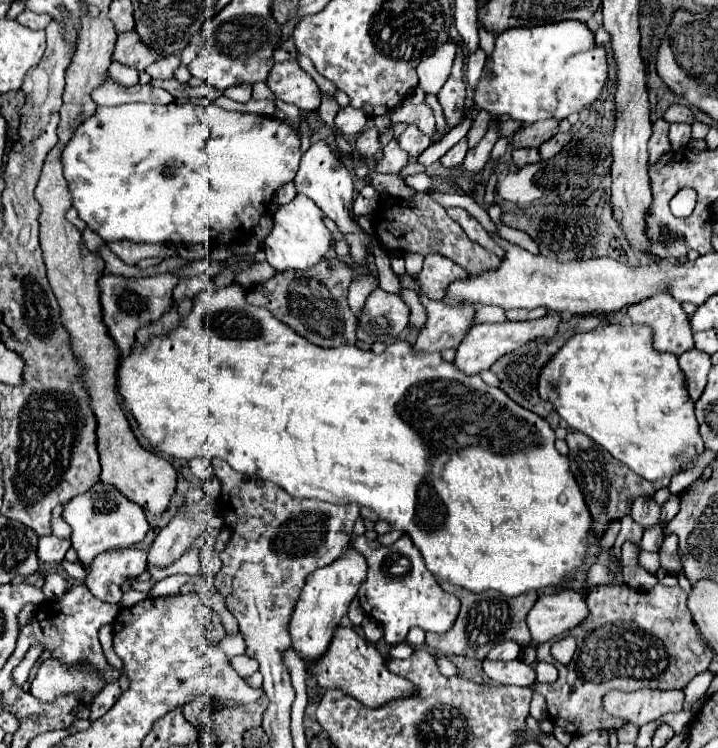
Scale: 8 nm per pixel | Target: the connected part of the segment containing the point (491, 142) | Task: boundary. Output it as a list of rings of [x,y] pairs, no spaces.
[[[492,126],[486,132],[486,136],[480,140],[480,144],[476,148],[468,150],[468,154],[464,158],[464,164],[462,164],[462,172],[464,174],[478,174],[484,168],[484,164],[488,162],[490,153],[498,139],[498,128]]]

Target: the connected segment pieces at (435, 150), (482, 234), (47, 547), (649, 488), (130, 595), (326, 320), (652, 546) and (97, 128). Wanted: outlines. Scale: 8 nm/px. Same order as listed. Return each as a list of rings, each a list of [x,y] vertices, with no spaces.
[[[464,120],[462,124],[458,124],[456,128],[452,128],[438,144],[432,144],[424,154],[420,154],[420,164],[424,164],[426,168],[430,168],[430,166],[434,166],[458,140],[462,140],[466,134],[468,134],[468,130],[470,130],[470,120]]]
[[[448,208],[446,212],[448,212],[448,216],[450,216],[452,220],[456,220],[456,222],[462,226],[462,230],[466,232],[466,236],[468,236],[472,242],[478,242],[482,248],[494,252],[498,258],[504,258],[506,252],[502,250],[502,246],[498,246],[498,244],[490,238],[490,234],[480,226],[480,222],[478,222],[476,218],[472,218],[466,210],[462,210],[462,208]]]
[[[54,534],[42,536],[38,542],[38,558],[40,558],[40,562],[60,564],[64,560],[64,554],[68,548],[70,548],[70,540],[66,540],[66,538],[58,538]]]
[[[568,432],[566,444],[570,448],[568,458],[570,458],[572,474],[580,486],[586,506],[592,514],[592,534],[596,540],[600,540],[604,536],[606,528],[614,520],[622,520],[624,516],[630,514],[630,506],[632,506],[634,498],[640,498],[640,496],[652,498],[658,488],[670,484],[670,482],[646,482],[644,478],[638,478],[638,474],[634,474],[630,468],[622,466],[622,462],[618,462],[614,456],[606,454],[606,450],[602,450],[602,446],[598,446],[594,440],[590,440],[582,432]]]
[[[128,590],[128,592],[122,594],[122,602],[120,602],[120,606],[122,606],[122,608],[126,608],[126,606],[134,606],[136,602],[140,602],[140,600],[144,600],[144,598],[148,598],[146,592],[134,592],[134,590]]]
[[[328,256],[322,262],[314,264],[306,270],[286,270],[280,274],[274,274],[270,280],[254,286],[246,300],[254,306],[268,308],[280,322],[294,328],[302,338],[308,342],[322,346],[322,348],[334,348],[344,344],[356,344],[356,316],[352,314],[348,306],[348,286],[354,278],[354,270]]]
[[[660,524],[654,528],[648,528],[648,530],[644,530],[644,536],[642,536],[642,550],[656,552],[662,546],[662,540],[664,540],[664,534],[662,534]]]
[[[122,104],[122,106],[100,106],[94,116],[84,120],[74,138],[68,142],[64,150],[64,176],[70,184],[74,208],[78,210],[80,218],[92,228],[94,232],[100,234],[104,242],[112,240],[134,240],[134,242],[150,242],[150,244],[212,244],[212,246],[222,246],[230,244],[236,236],[244,238],[248,232],[258,224],[260,216],[266,212],[266,206],[270,204],[274,192],[294,180],[294,174],[298,172],[300,166],[300,138],[296,132],[284,124],[278,122],[272,116],[262,116],[262,114],[242,114],[242,112],[230,112],[218,106],[192,106],[192,104],[166,104],[166,106],[156,106],[156,104]]]

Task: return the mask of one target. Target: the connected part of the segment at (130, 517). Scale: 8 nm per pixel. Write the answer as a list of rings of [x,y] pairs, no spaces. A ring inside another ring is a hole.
[[[96,482],[86,494],[74,496],[70,502],[64,504],[62,518],[72,528],[72,548],[76,550],[80,562],[88,568],[94,556],[110,550],[110,548],[128,548],[140,542],[148,532],[146,516],[142,514],[140,506],[130,502],[124,494],[120,494],[114,486],[104,482]]]

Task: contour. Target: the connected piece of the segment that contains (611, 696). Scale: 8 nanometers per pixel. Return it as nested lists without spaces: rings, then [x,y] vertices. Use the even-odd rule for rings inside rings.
[[[642,688],[630,694],[620,690],[610,690],[604,696],[604,708],[608,714],[618,716],[624,722],[632,722],[636,726],[654,722],[668,712],[678,712],[682,710],[682,704],[684,704],[682,690]]]

